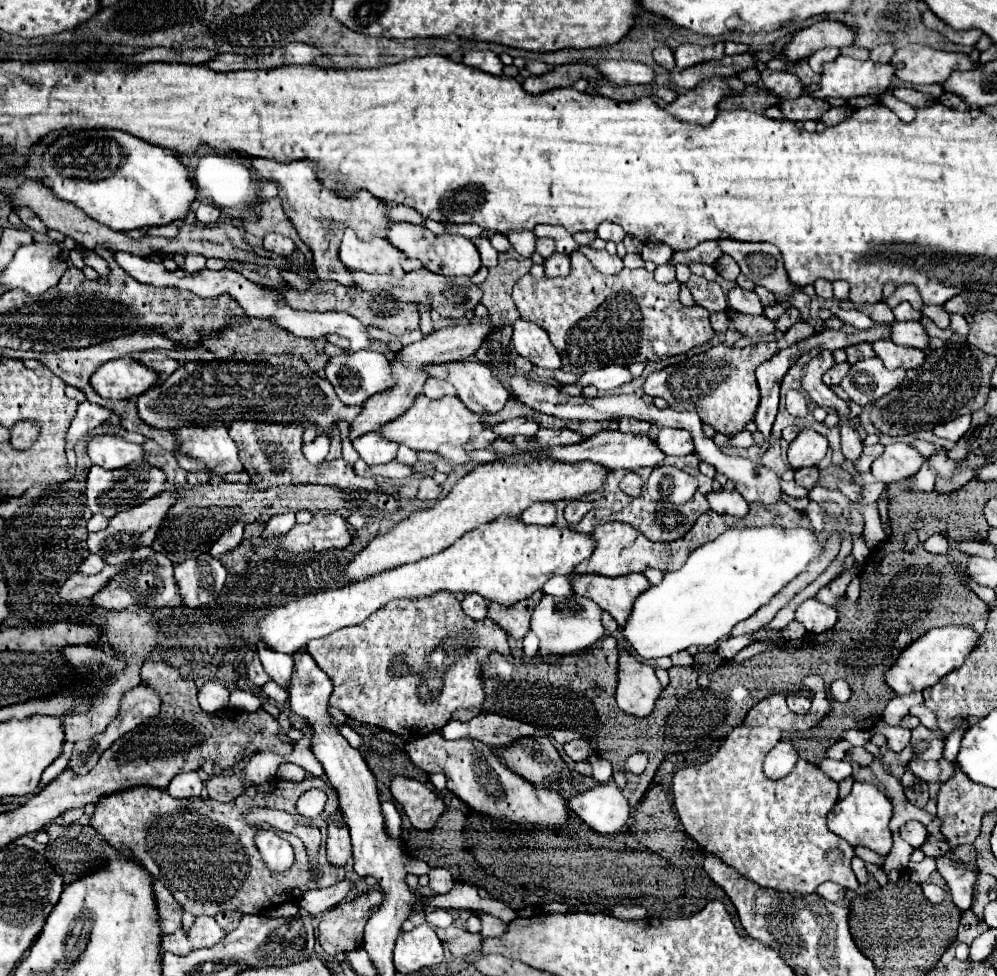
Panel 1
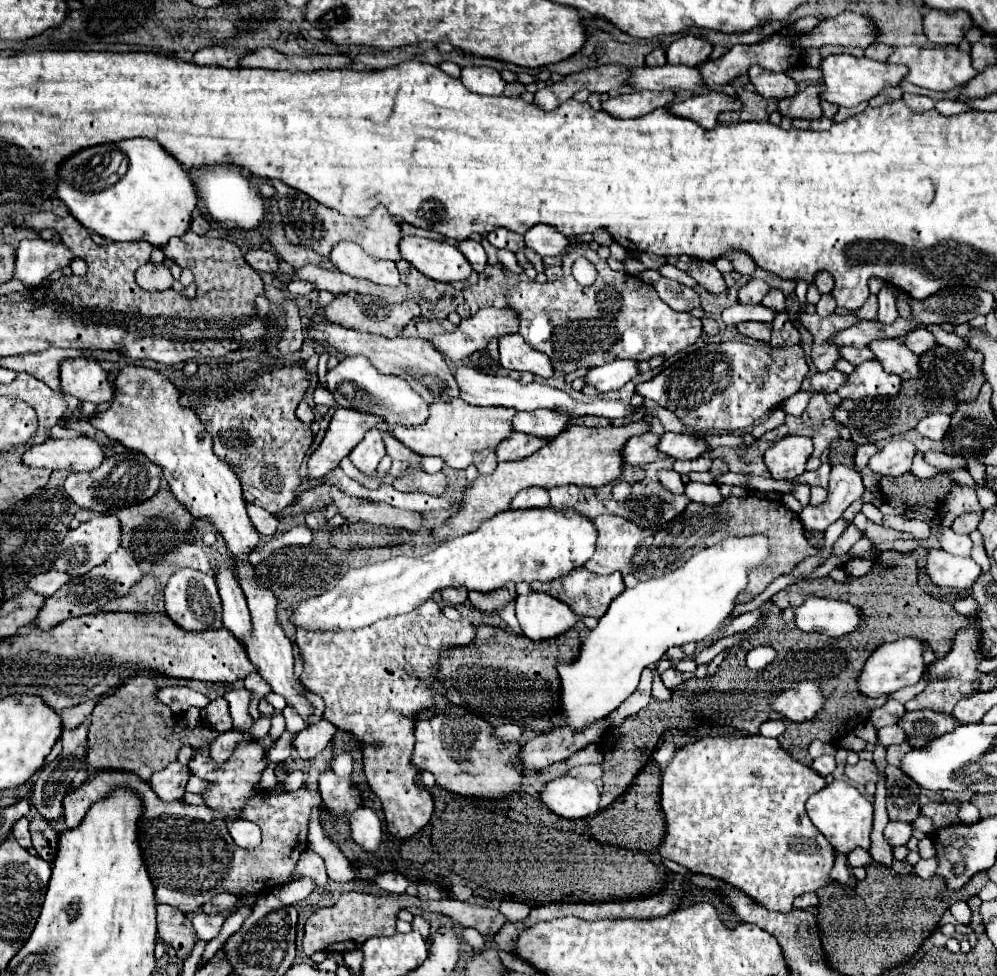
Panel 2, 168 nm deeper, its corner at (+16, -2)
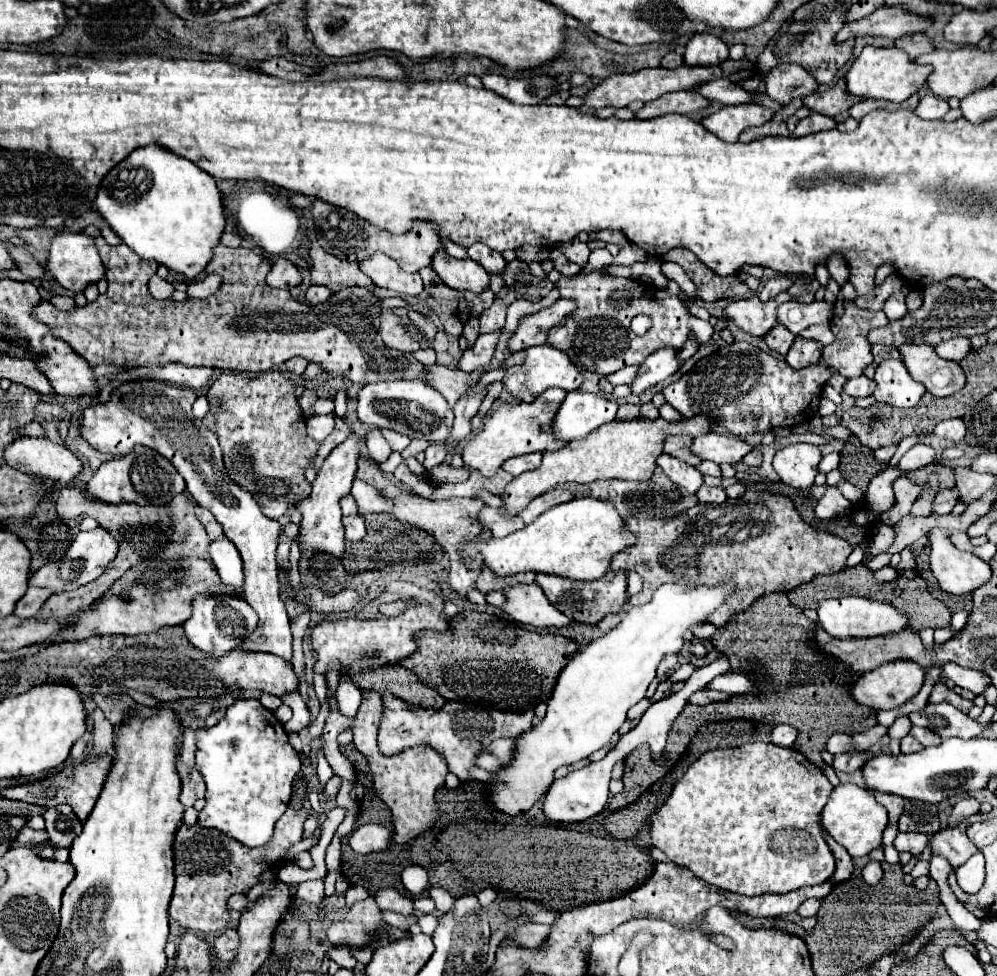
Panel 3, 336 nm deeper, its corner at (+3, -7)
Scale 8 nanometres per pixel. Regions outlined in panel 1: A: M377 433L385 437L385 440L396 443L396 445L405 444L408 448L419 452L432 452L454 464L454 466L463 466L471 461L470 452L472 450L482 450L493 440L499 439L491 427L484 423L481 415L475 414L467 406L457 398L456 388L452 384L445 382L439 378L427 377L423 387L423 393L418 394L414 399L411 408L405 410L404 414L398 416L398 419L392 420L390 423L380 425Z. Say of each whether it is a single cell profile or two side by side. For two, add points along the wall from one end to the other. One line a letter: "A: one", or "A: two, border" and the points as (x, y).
A: two, border (422, 393), (431, 400), (445, 395), (456, 397)

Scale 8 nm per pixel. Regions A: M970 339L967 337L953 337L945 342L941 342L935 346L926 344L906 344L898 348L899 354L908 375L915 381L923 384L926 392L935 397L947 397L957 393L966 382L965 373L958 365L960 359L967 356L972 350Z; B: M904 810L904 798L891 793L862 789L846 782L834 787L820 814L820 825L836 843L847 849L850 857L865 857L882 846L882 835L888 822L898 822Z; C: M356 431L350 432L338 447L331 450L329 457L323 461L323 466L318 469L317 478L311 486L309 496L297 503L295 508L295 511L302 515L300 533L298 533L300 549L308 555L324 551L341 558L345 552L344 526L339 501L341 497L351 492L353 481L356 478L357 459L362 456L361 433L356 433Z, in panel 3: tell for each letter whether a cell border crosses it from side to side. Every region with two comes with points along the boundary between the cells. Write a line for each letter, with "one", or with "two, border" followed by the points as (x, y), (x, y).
A: two, border (934, 346), (933, 350), (939, 356), (957, 362)
B: two, border (872, 792), (874, 798), (886, 811), (888, 821)
C: one

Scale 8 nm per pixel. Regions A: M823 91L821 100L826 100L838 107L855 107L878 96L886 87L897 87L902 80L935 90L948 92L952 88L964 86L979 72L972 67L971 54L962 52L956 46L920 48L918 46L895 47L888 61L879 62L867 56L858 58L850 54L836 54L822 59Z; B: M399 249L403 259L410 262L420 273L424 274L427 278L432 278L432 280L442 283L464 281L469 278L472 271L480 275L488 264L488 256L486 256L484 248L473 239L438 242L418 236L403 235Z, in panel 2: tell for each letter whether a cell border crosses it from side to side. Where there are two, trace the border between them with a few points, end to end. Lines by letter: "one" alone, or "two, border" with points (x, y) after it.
A: two, border (887, 61), (902, 63), (907, 68), (907, 73), (904, 76), (905, 79)
B: two, border (452, 242), (464, 256), (473, 270)

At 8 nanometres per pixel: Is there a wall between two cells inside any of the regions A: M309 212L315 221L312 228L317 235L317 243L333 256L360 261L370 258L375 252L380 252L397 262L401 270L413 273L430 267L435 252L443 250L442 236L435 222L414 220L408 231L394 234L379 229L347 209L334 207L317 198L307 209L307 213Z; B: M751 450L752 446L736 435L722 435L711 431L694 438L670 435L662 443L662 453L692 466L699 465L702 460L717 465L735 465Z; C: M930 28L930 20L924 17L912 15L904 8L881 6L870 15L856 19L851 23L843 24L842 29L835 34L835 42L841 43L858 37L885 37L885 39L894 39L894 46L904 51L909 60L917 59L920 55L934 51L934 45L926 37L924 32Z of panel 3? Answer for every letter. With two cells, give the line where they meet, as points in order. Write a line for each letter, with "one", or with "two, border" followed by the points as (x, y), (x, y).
A: one
B: two, border (692, 438), (689, 444), (690, 450), (698, 458), (702, 459)
C: two, border (923, 33), (916, 31), (895, 40)

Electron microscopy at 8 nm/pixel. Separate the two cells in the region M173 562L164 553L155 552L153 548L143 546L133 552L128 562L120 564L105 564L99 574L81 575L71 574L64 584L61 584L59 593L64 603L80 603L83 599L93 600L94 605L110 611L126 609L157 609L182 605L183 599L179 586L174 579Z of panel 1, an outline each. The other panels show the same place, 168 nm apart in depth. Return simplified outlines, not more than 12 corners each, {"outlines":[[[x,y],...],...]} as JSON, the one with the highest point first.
{"outlines":[[[147,546],[91,600],[110,611],[182,605],[173,562]],[[125,563],[105,564],[99,574],[71,574],[59,593],[64,603],[92,599]]]}

